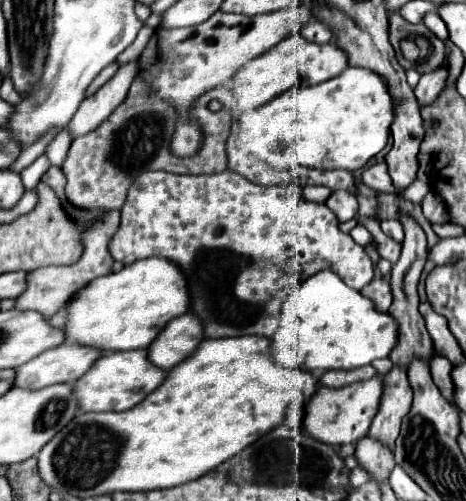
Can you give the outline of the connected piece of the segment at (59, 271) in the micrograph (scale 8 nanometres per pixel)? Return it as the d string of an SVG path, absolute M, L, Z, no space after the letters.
M108 211L100 217L100 221L96 221L84 235L84 253L80 257L78 263L74 265L66 265L66 267L42 267L42 269L34 269L28 271L28 283L26 283L26 293L22 293L20 297L16 297L16 309L32 309L42 313L42 317L50 319L54 313L58 313L62 309L62 305L84 285L88 285L92 279L102 277L112 273L112 265L114 259L110 257L108 251L108 243L110 237L114 237L114 233L118 231L118 221L120 221L120 211Z

